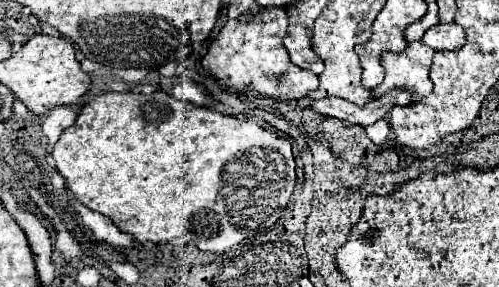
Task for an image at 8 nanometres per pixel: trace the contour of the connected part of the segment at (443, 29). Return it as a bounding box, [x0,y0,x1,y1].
[422,24,466,50]

